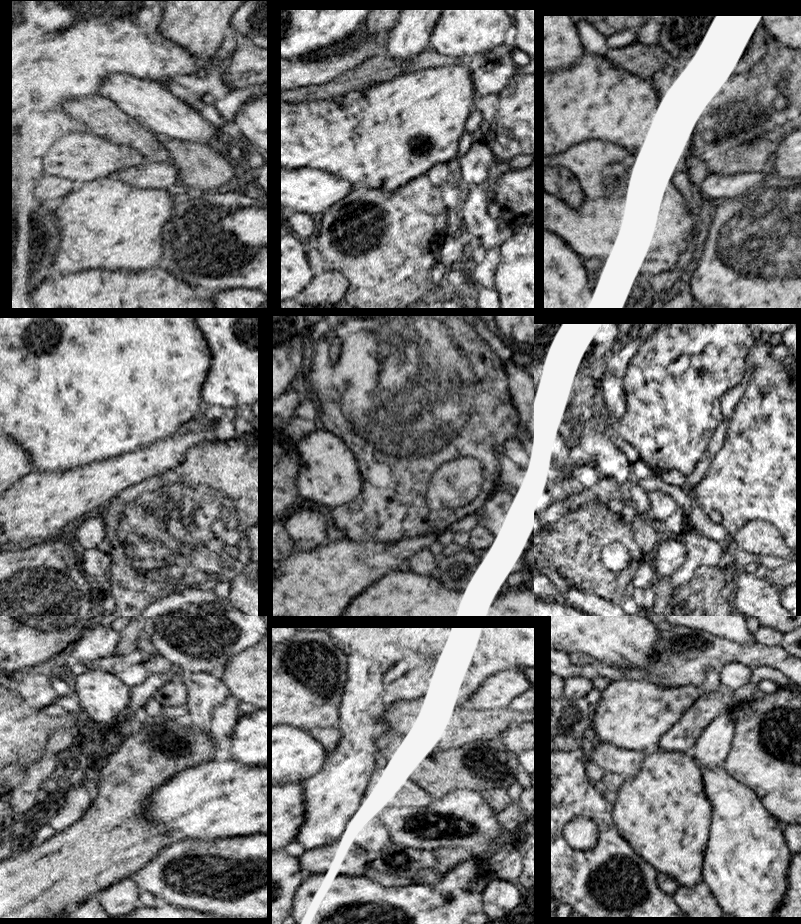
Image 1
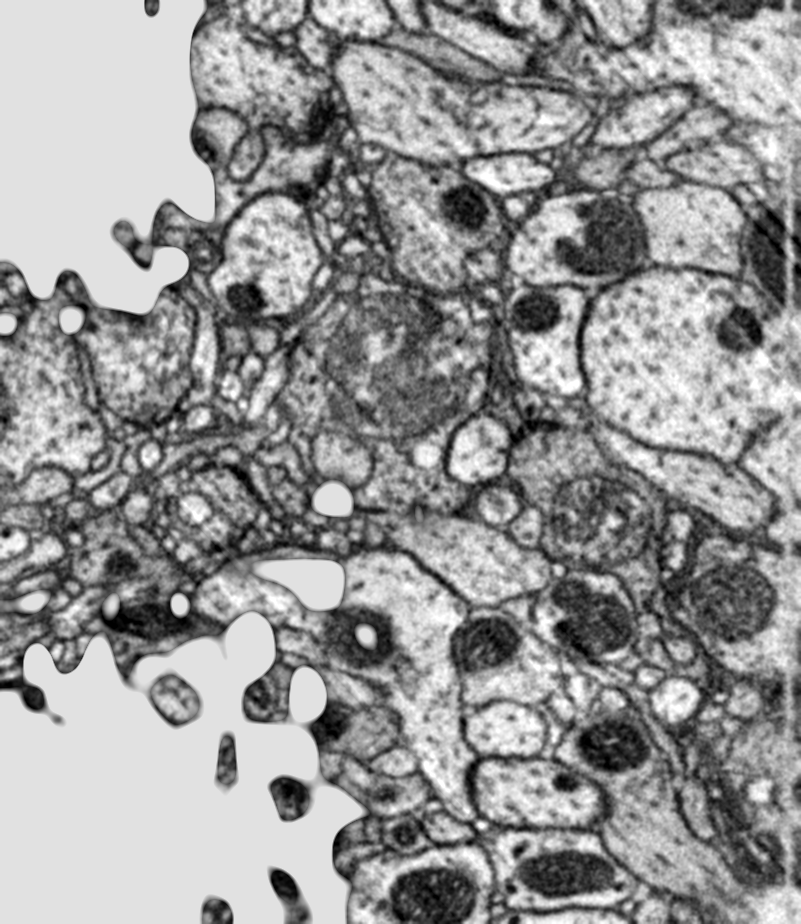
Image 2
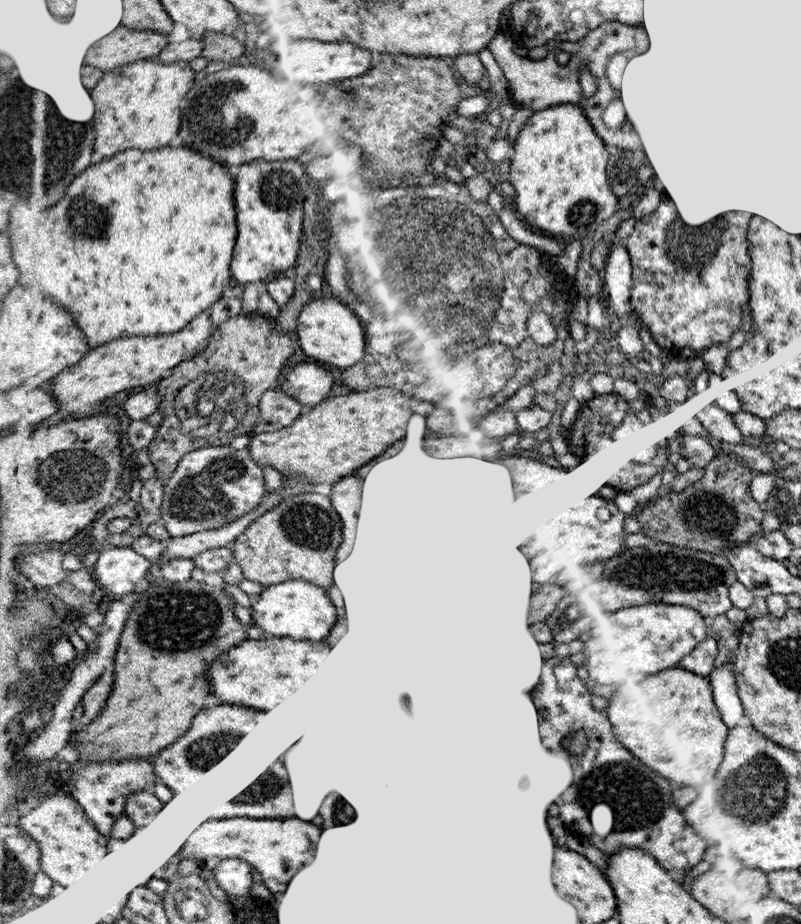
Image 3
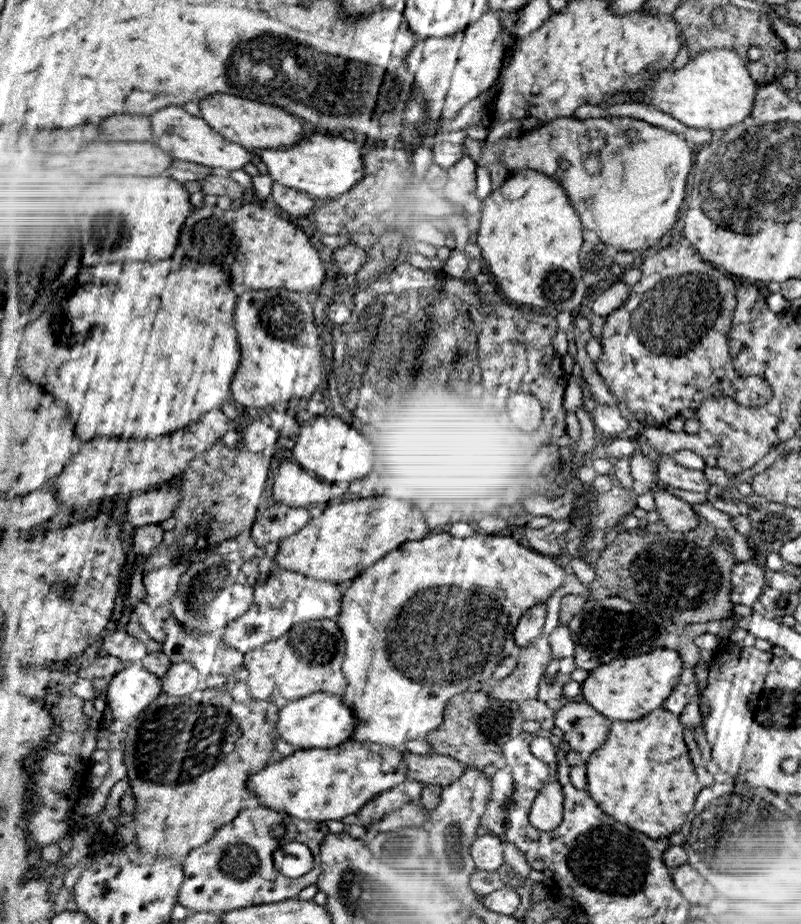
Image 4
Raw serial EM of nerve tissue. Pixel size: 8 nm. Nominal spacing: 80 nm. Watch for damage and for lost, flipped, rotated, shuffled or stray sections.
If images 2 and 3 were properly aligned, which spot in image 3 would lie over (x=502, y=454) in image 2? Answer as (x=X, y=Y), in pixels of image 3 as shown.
(x=304, y=337)

